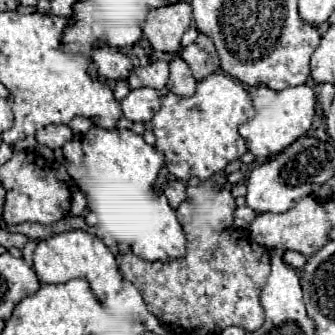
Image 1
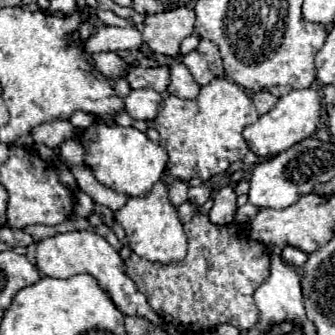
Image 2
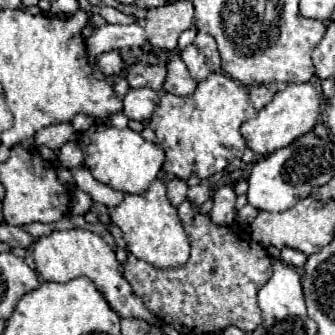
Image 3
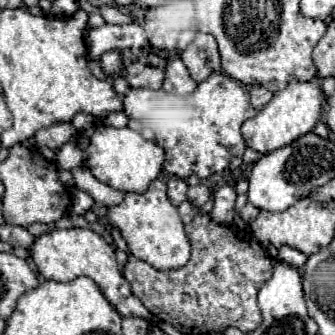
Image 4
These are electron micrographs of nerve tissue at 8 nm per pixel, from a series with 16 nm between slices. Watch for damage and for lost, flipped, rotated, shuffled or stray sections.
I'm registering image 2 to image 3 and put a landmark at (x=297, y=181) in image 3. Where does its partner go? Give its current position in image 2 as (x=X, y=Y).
(x=300, y=179)

